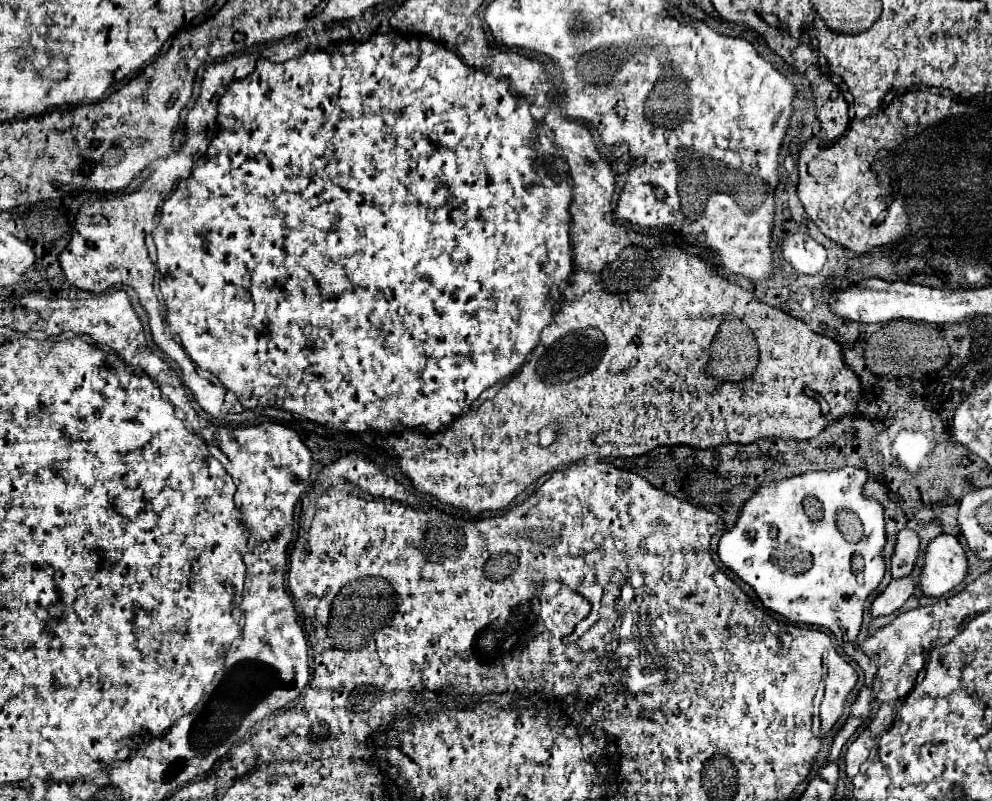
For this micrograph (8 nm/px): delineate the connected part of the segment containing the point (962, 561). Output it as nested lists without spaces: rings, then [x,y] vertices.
[[[940,534],[926,548],[920,570],[920,590],[926,596],[942,596],[964,580],[966,568],[966,554],[958,538]]]

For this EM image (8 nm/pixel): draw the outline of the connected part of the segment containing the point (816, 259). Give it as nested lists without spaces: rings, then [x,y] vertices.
[[[804,232],[790,234],[782,242],[782,256],[800,274],[818,274],[826,262],[826,248]]]

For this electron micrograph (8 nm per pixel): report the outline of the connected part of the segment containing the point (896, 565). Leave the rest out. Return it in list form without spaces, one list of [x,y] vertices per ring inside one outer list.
[[[900,530],[898,532],[894,554],[890,560],[890,572],[892,572],[894,580],[904,578],[912,572],[916,556],[918,556],[918,546],[920,546],[920,540],[914,530]]]

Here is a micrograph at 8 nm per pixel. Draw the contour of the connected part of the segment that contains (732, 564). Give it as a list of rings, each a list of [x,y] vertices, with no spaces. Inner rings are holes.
[[[844,466],[840,470],[808,470],[792,478],[762,482],[744,502],[734,528],[722,534],[718,542],[720,562],[748,586],[752,586],[762,604],[772,612],[778,612],[790,622],[828,628],[840,644],[854,642],[862,626],[864,602],[884,576],[884,510],[880,502],[864,496],[866,478],[866,470]],[[846,508],[854,510],[864,526],[864,536],[856,544],[848,544],[840,534],[840,523],[837,520],[850,519],[850,512],[854,515]]]

